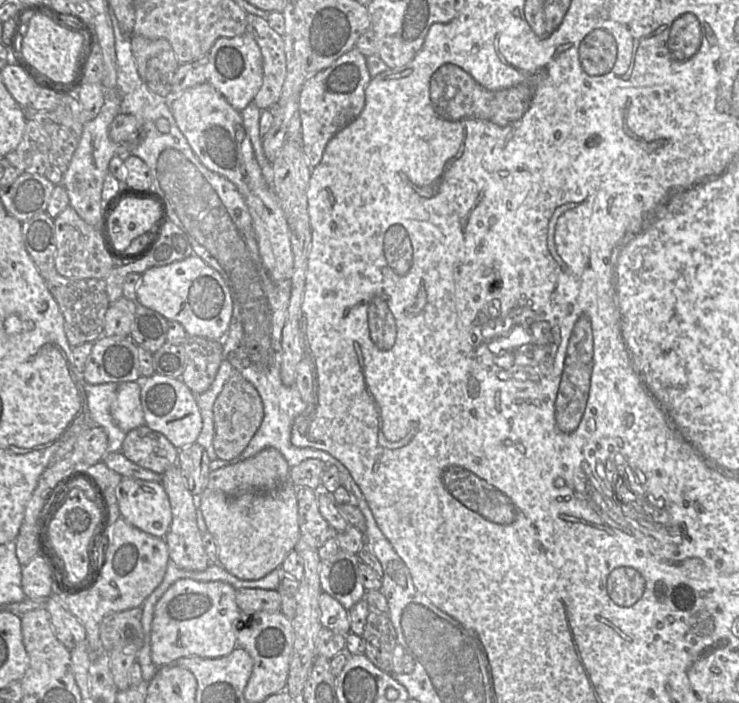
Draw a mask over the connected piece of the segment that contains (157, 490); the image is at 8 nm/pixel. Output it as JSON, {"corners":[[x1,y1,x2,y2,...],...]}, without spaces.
{"corners":[[122,478,115,493,120,518,142,532,158,538,165,537,172,513,161,483]]}

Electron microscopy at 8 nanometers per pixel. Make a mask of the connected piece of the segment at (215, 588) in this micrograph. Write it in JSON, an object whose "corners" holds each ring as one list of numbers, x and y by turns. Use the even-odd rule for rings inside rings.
{"corners":[[177,580,155,606,150,638,153,664,163,667,185,657,215,659,229,655,238,646,235,630,240,614,236,589,230,584]]}

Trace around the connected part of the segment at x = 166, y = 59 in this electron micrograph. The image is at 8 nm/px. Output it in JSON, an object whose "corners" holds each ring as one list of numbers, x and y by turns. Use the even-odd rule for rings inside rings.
{"corners":[[132,35,130,41,141,80,152,93,170,97,172,80,180,63,169,41,140,35]]}

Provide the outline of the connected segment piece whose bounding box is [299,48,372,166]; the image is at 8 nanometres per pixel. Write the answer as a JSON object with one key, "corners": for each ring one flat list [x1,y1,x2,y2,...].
{"corners":[[354,48,306,81,299,96,299,116,303,154,311,166,320,162,330,140,361,114,371,79,367,56]]}

